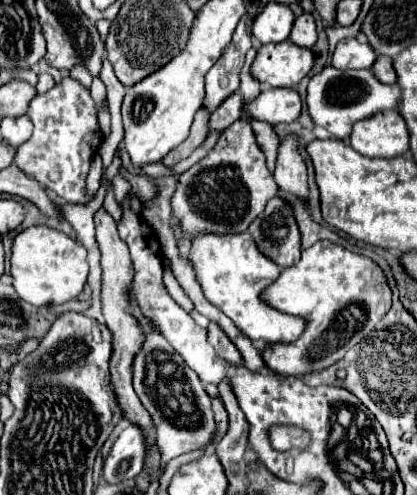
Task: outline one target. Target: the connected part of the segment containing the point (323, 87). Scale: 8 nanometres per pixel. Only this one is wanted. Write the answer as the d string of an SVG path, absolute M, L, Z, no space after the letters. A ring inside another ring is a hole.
M325 66L323 72L315 74L309 80L307 86L307 106L313 122L317 126L323 126L341 140L351 136L355 122L367 120L377 112L395 110L399 106L399 100L401 100L399 86L379 82L371 70L337 70L333 66Z

